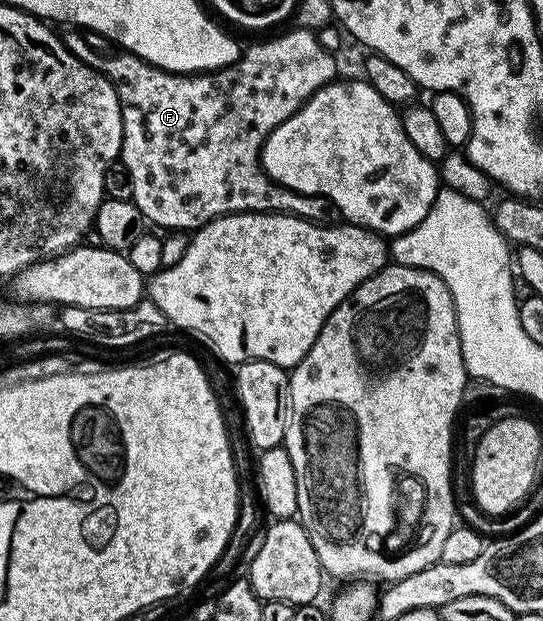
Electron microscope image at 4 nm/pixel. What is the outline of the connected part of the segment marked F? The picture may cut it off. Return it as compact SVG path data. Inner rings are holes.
M292 27L287 33L280 34L279 37L258 41L255 45L248 46L247 49L245 46L241 50L238 60L232 62L228 67L216 69L213 73L192 74L169 73L163 69L157 69L155 65L141 61L136 54L125 51L114 51L111 57L101 57L92 46L86 45L85 39L81 36L85 37L78 31L70 31L70 34L65 34L66 47L72 55L81 59L83 65L97 69L116 87L116 95L120 99L120 115L122 116L120 165L126 168L126 173L130 176L131 194L129 193L129 196L134 205L140 207L143 217L151 226L159 225L159 227L154 227L162 231L193 231L209 223L213 217L222 217L225 213L290 213L293 217L303 217L305 221L319 223L334 223L339 220L338 208L326 197L309 197L307 193L297 193L291 189L285 189L282 185L276 184L262 169L262 148L268 135L272 135L272 131L276 131L276 127L280 127L280 123L284 123L284 119L291 117L313 93L320 91L325 85L335 80L337 73L334 72L338 69L337 63L334 62L337 61L335 54L324 51L324 47L320 47L317 32Z

